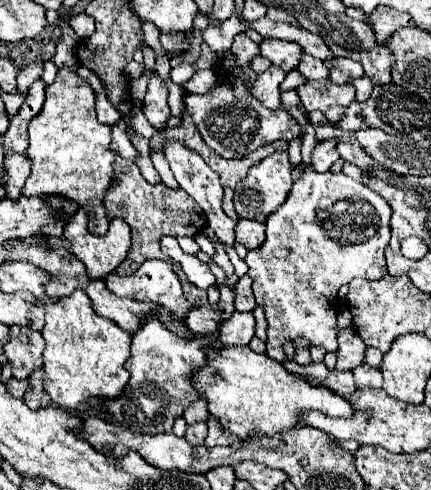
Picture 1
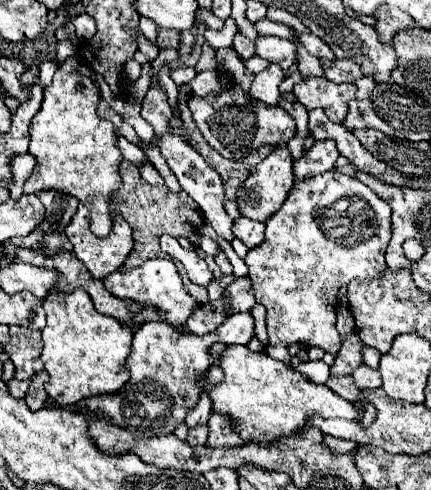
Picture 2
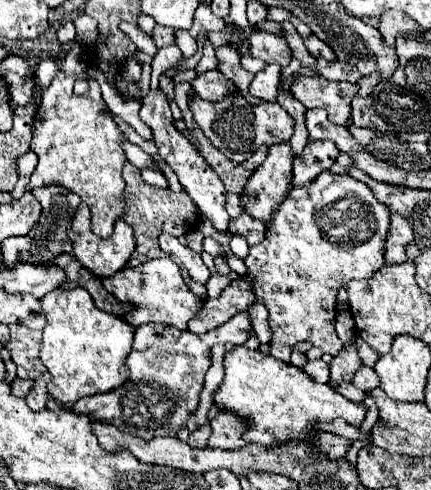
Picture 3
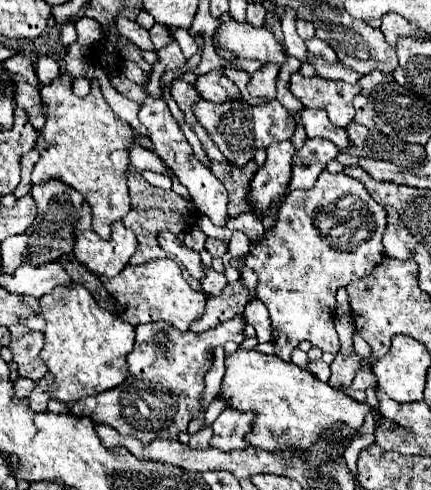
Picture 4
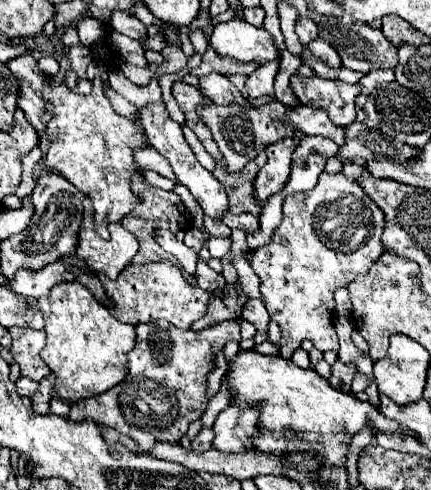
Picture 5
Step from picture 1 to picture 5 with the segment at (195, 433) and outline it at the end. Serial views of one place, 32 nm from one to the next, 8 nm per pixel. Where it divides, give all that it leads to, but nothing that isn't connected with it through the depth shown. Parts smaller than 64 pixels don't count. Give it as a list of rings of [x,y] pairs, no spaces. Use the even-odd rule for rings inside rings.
[[[202,428],[202,430],[190,440],[190,446],[192,446],[192,450],[196,450],[196,452],[206,452],[206,450],[212,448],[212,438],[214,438],[212,428]]]

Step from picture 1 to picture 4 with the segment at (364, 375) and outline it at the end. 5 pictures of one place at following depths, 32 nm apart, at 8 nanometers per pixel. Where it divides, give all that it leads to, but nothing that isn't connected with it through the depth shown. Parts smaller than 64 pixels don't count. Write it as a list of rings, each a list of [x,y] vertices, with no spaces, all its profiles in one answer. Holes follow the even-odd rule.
[[[360,368],[354,376],[354,382],[352,382],[352,388],[356,390],[368,390],[368,388],[374,388],[376,386],[376,374],[372,370],[366,370],[366,368]]]

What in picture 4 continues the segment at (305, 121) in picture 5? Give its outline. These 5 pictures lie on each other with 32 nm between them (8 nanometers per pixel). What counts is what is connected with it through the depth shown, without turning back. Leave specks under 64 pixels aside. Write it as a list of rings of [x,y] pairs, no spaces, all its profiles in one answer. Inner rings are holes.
[[[306,108],[302,110],[302,124],[306,128],[306,134],[308,138],[324,138],[324,140],[332,140],[342,152],[348,150],[350,146],[350,140],[348,140],[348,134],[344,128],[338,128],[334,126],[326,112],[324,110],[312,110],[312,108]]]

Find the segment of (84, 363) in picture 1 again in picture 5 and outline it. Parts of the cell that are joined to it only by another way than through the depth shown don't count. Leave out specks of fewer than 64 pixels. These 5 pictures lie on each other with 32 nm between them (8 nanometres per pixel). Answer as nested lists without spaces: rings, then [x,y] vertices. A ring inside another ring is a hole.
[[[78,282],[58,284],[56,288],[52,288],[52,292],[48,296],[42,296],[38,300],[38,306],[40,306],[40,310],[44,314],[44,322],[46,322],[46,326],[44,326],[46,346],[40,352],[40,358],[46,362],[46,366],[56,376],[56,386],[54,386],[56,398],[72,404],[72,402],[78,402],[80,398],[90,398],[90,396],[102,394],[126,378],[126,374],[128,374],[126,354],[134,348],[134,336],[136,336],[134,326],[116,320],[100,302],[96,302],[96,298],[92,296],[92,292],[88,288],[84,288]]]

